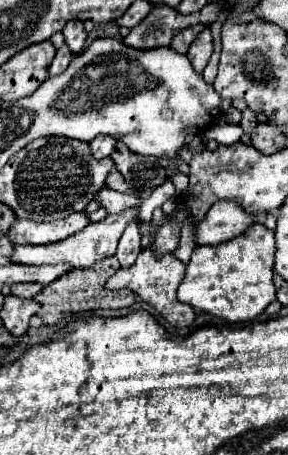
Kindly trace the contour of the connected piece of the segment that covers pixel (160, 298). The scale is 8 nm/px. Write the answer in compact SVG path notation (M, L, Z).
M147 246L145 250L141 250L141 254L137 256L135 260L135 266L129 266L129 268L121 268L117 270L107 282L105 286L111 288L111 290L119 290L119 288L129 288L133 290L143 302L151 304L171 326L175 328L187 328L193 324L195 320L195 312L191 306L187 304L181 304L177 300L177 286L181 282L185 274L185 264L175 256L175 254L153 254L153 248Z

